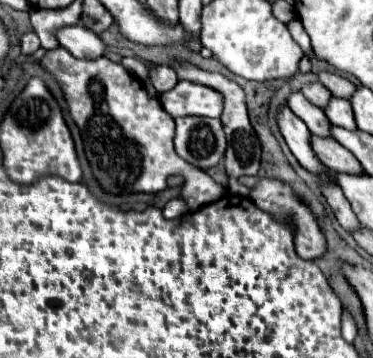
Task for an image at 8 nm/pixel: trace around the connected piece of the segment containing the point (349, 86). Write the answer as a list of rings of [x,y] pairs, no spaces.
[[[320,71],[318,77],[320,77],[320,83],[332,91],[334,97],[350,99],[350,97],[354,95],[354,91],[356,91],[356,85],[354,85],[354,83],[350,83],[346,77],[340,77],[340,75],[336,75],[336,73]]]

